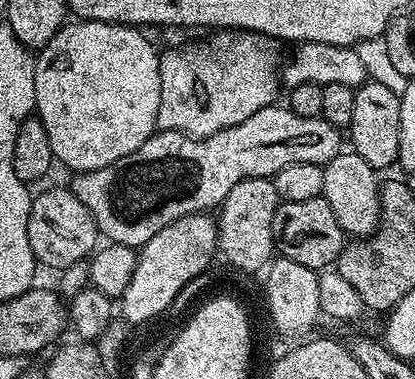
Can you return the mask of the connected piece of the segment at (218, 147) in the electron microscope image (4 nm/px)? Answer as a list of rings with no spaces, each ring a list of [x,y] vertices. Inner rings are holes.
[[[275,103],[264,107],[256,111],[256,115],[248,115],[248,119],[207,137],[189,137],[167,129],[155,131],[144,143],[140,143],[140,147],[136,147],[136,151],[132,151],[132,155],[96,171],[74,173],[74,182],[69,182],[68,187],[76,199],[88,207],[99,234],[107,242],[137,250],[146,245],[156,231],[164,231],[168,223],[176,223],[176,219],[184,219],[193,213],[217,210],[236,183],[246,181],[249,177],[273,179],[277,173],[284,171],[284,167],[292,167],[292,163],[324,166],[343,152],[343,130],[329,125],[323,117],[296,115],[288,107],[282,106],[281,109],[280,105]]]

